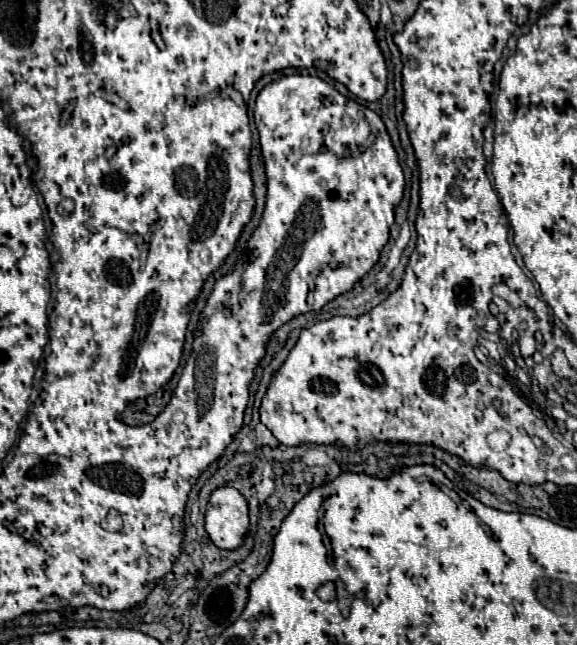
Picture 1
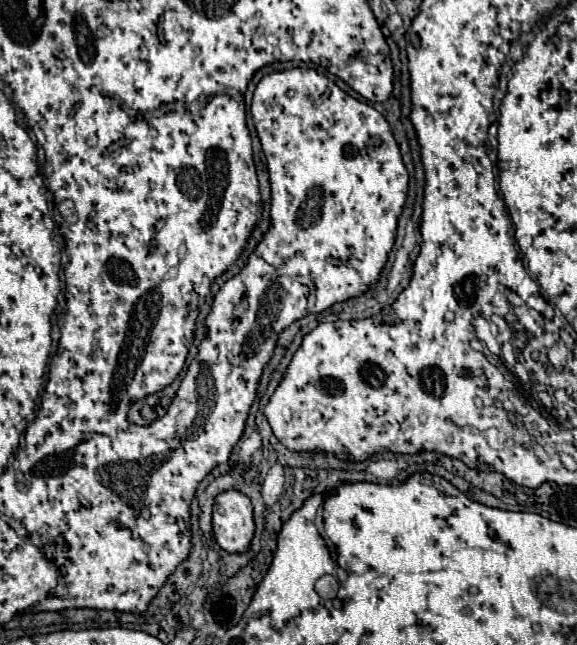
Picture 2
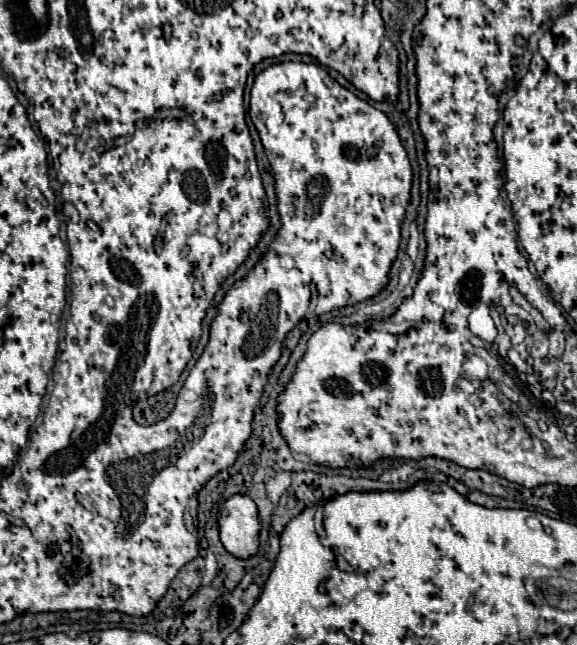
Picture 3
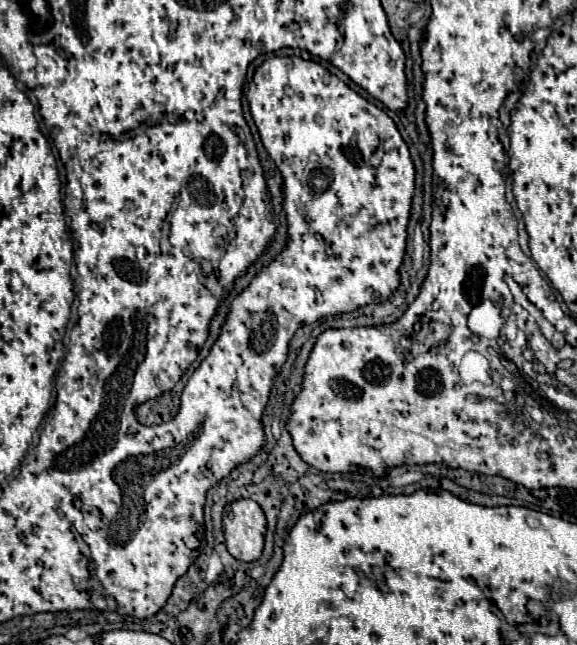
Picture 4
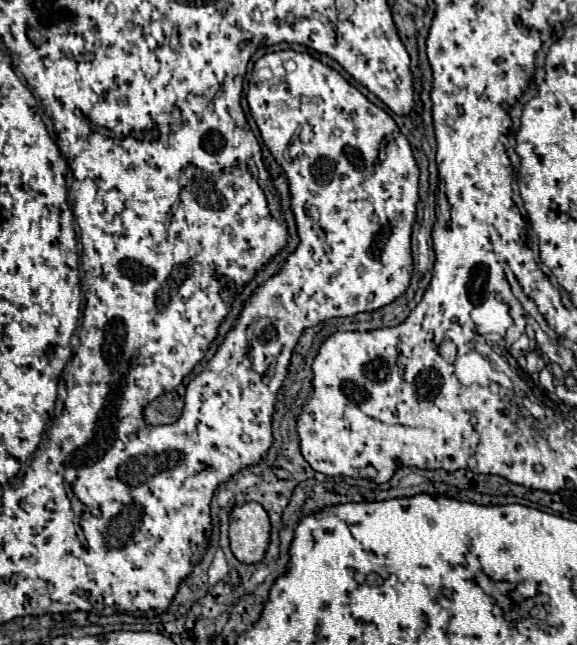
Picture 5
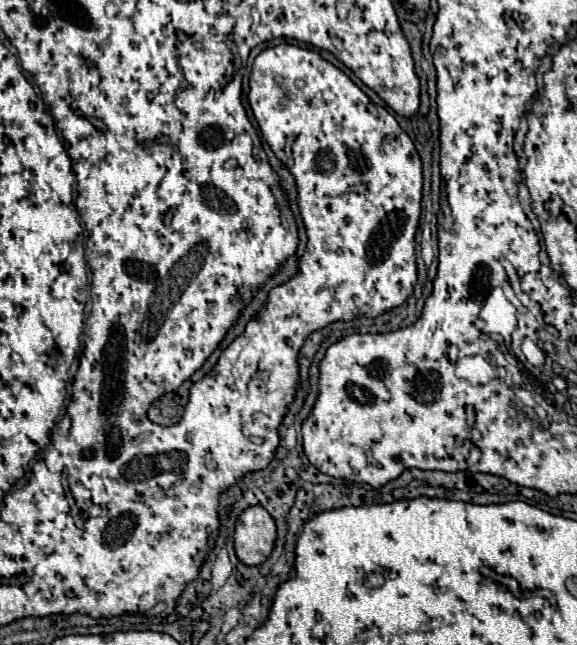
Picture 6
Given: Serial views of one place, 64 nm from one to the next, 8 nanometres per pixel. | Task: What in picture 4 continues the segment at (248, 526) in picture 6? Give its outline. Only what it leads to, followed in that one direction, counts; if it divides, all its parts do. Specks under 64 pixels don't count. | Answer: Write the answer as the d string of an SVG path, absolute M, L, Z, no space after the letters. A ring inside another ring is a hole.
M248 498L236 500L224 510L224 536L228 552L242 562L254 562L264 550L266 516Z

